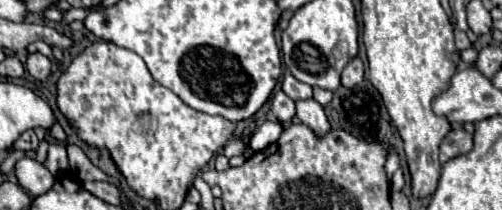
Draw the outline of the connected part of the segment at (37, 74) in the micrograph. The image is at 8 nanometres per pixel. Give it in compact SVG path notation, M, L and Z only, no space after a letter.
M31 53L29 57L27 57L27 71L35 77L35 79L39 79L39 81L43 81L43 79L47 79L49 77L49 73L51 73L51 63L49 63L49 59L45 57L45 55L41 55L41 53Z

